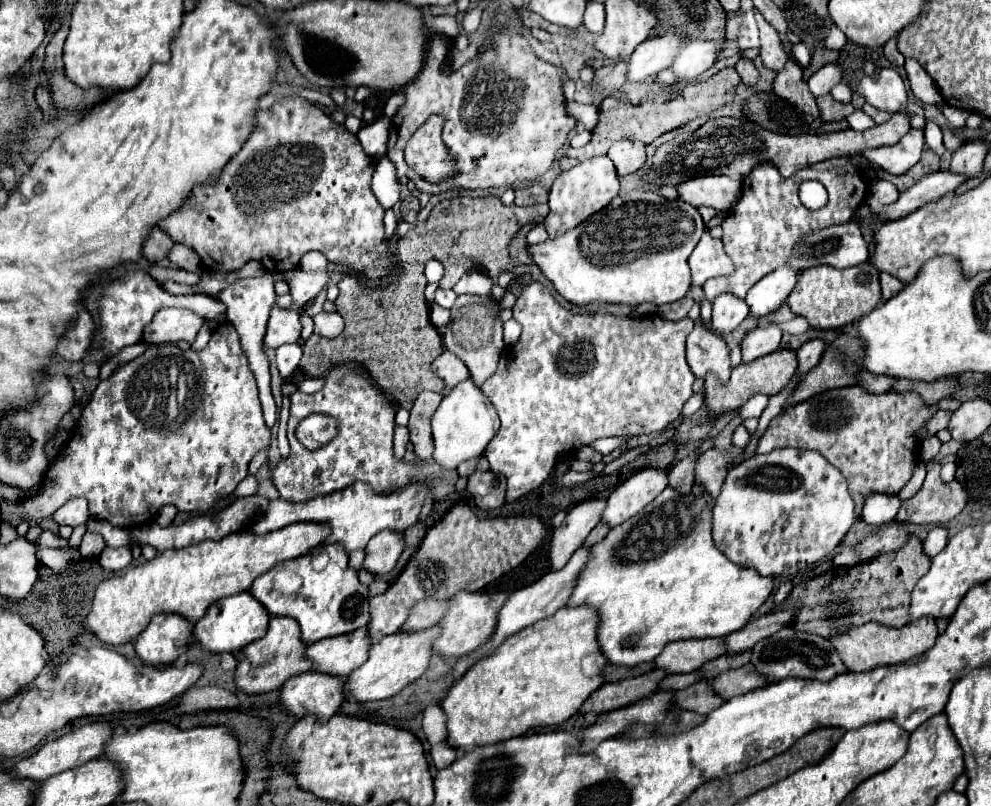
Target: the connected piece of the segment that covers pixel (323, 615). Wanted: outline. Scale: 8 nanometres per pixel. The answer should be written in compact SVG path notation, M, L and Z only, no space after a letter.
M325 544L323 550L329 554L329 564L321 572L315 572L311 568L311 556L307 554L307 556L277 564L269 572L261 574L253 582L253 586L249 588L249 592L261 604L265 604L265 608L269 610L271 616L291 616L291 618L295 618L301 626L301 638L303 638L305 644L313 644L313 642L323 640L323 638L353 632L353 630L369 624L369 616L371 616L369 614L369 588L359 582L357 570L353 570L349 566L349 552L345 552L343 544Z

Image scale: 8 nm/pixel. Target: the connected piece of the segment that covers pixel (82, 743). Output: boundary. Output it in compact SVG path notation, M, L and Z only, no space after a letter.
M93 722L93 724L85 724L57 740L51 740L47 744L43 744L33 756L23 758L21 762L17 762L17 766L13 768L15 774L19 774L19 778L29 778L33 782L43 782L59 772L65 772L69 768L77 768L89 760L95 760L97 756L101 756L105 744L109 744L109 738L113 736L113 726L109 722Z

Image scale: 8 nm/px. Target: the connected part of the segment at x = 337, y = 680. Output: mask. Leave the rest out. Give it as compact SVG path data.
M305 672L289 678L281 692L281 704L295 716L317 714L327 722L343 704L343 676L327 676L323 672Z

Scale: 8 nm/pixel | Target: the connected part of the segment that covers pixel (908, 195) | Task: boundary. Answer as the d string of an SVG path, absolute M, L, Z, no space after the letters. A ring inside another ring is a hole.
M950 170L933 172L929 176L925 176L923 180L919 180L913 188L909 188L907 192L903 192L899 196L899 200L893 206L887 206L881 216L877 216L879 220L891 220L891 218L899 218L905 214L911 214L913 210L921 208L927 202L933 202L949 192L953 192L960 184L971 177L952 173Z

